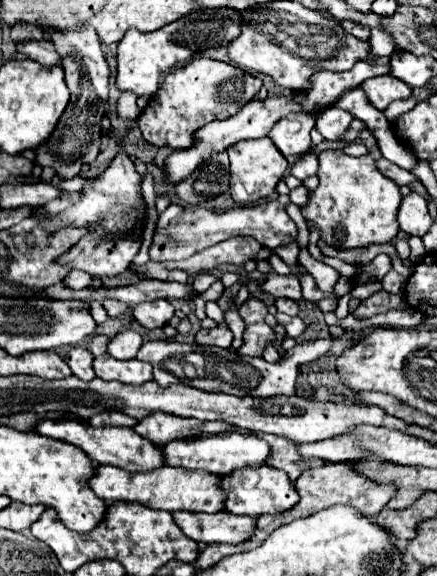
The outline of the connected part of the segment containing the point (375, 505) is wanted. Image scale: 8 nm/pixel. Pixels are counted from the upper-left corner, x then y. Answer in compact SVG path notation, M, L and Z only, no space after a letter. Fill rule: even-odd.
M324 464L320 468L310 468L304 470L298 480L294 480L294 490L298 492L300 500L292 510L286 510L278 514L286 522L300 520L306 516L312 516L324 508L336 506L336 504L348 504L356 510L360 510L364 516L374 518L394 496L394 486L392 484L374 484L372 480L366 480L364 476L358 476L348 464Z

